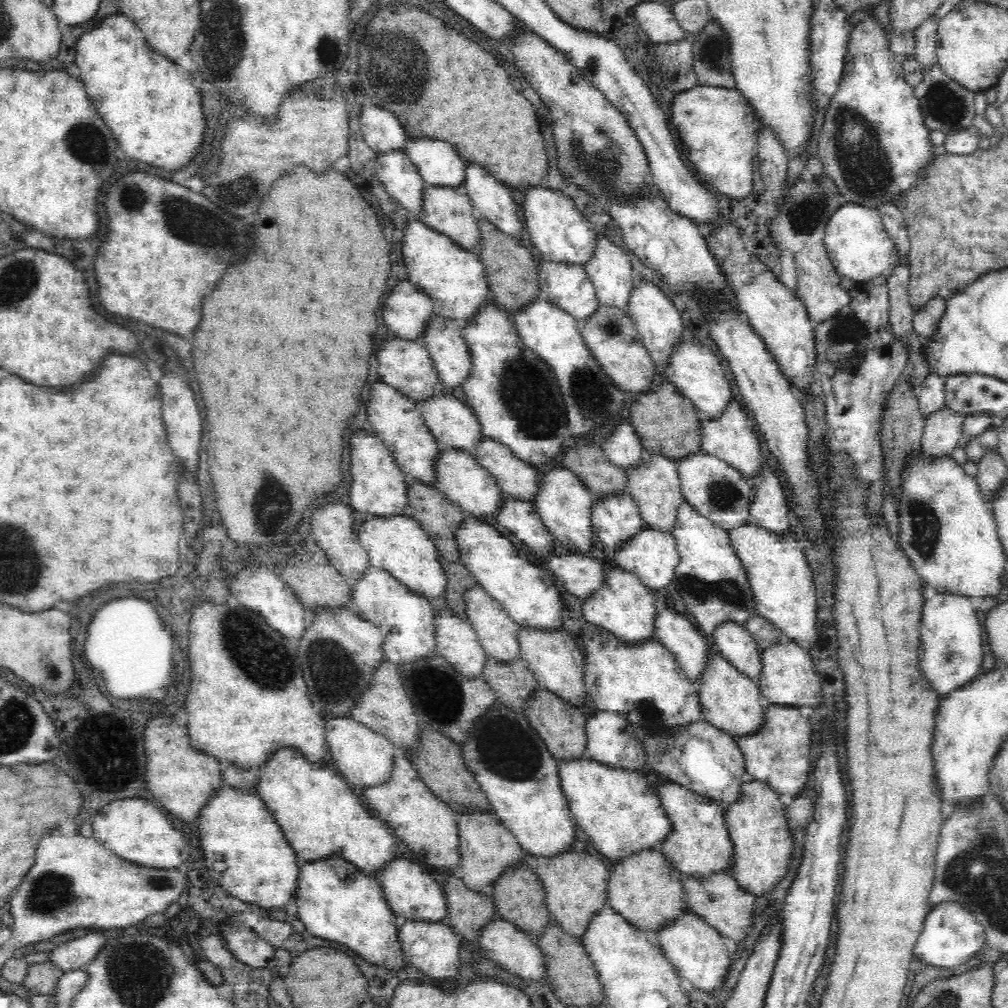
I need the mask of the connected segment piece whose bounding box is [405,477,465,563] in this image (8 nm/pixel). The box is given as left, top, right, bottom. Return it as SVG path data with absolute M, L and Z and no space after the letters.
M406 478L406 497L408 504L405 513L418 521L436 547L438 556L446 562L460 563L459 552L454 540L454 529L460 524L465 514L461 508L446 499L434 486L422 483L414 478Z

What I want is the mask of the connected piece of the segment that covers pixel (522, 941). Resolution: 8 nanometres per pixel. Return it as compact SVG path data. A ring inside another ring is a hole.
M496 917L492 922L484 924L484 928L480 930L477 942L484 953L486 953L488 959L491 959L498 966L502 966L506 972L516 974L525 980L542 982L545 979L544 957L542 957L542 953L535 946L533 937L523 932L521 928L512 922Z

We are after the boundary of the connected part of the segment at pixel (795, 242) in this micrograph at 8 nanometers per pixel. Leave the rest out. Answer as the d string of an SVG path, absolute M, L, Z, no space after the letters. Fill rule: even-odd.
M824 176L826 180L822 184L796 184L792 186L792 190L786 190L786 204L780 212L778 218L772 216L770 224L770 239L772 245L777 248L785 248L790 250L794 258L794 267L797 278L797 296L802 300L807 310L809 321L813 331L816 331L820 322L826 322L830 318L836 317L846 306L850 306L852 297L847 290L840 285L841 276L838 275L834 265L826 252L825 232L830 214L846 204L842 202L842 196L838 194L838 188L834 186L832 180L828 176ZM776 220L776 224L773 224Z

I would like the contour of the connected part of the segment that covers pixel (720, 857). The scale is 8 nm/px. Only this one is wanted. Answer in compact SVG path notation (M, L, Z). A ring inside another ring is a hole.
M662 782L652 787L671 824L659 847L668 862L683 875L699 877L714 871L727 872L733 845L723 823L724 807L676 782Z

